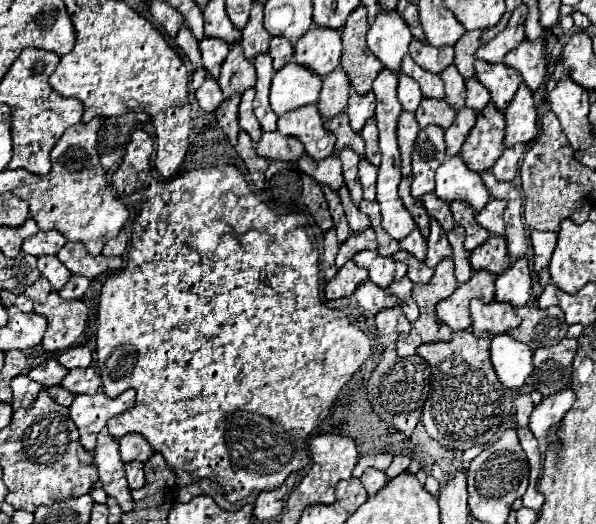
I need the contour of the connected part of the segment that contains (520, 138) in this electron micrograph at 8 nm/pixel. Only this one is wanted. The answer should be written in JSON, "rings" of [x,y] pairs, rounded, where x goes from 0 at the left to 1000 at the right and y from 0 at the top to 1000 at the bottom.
{"rings":[[[874,160],[864,187],[847,214],[847,267],[844,275],[857,282],[867,271],[891,271],[901,260],[901,210],[894,198],[894,176]]]}

